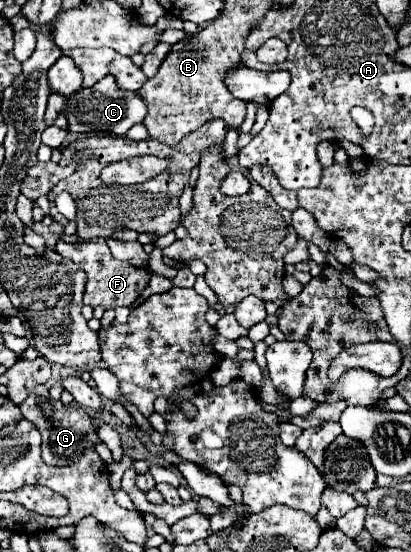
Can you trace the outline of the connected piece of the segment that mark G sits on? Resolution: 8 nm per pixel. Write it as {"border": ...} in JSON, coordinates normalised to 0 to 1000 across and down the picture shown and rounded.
{"border":[[[88,701],[68,723],[49,734],[54,755],[63,755],[68,763],[78,763],[102,788],[102,832],[112,842],[175,842],[185,839],[209,813],[219,813],[234,799],[238,788],[229,781],[224,770],[224,755],[200,741],[190,741],[185,734],[156,734],[146,726],[127,726],[117,716],[112,701]]]}

